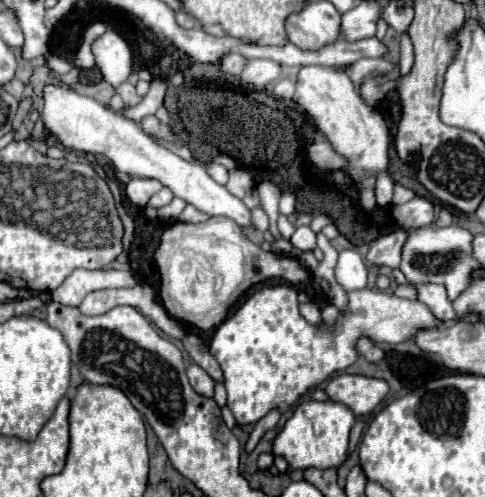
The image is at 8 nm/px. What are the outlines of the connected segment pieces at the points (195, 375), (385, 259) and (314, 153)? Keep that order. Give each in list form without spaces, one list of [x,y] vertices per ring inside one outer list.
[[[190,363],[190,367],[188,367],[188,379],[190,379],[192,387],[200,395],[212,397],[212,393],[214,393],[214,379],[202,367],[198,367],[196,363]]]
[[[398,229],[394,233],[388,233],[388,235],[378,237],[370,245],[370,251],[366,253],[366,259],[372,265],[396,269],[400,265],[400,247],[404,245],[404,235],[406,235],[406,231],[404,229]]]
[[[318,141],[308,147],[308,157],[318,169],[342,169],[346,167],[346,159],[340,157],[328,141]]]

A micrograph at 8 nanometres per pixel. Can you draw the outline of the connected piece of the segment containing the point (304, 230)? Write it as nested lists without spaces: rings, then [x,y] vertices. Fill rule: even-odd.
[[[302,225],[302,227],[296,229],[296,233],[292,235],[290,241],[292,241],[294,247],[298,247],[302,251],[312,251],[316,247],[316,233],[310,227]]]

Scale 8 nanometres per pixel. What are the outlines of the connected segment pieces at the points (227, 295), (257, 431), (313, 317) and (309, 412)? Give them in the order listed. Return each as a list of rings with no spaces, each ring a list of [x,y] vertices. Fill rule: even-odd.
[[[212,217],[198,225],[176,223],[168,227],[160,237],[160,247],[156,249],[156,263],[162,277],[160,299],[166,311],[174,319],[190,323],[202,331],[220,325],[236,299],[254,283],[270,277],[286,279],[292,285],[304,285],[310,281],[308,271],[298,263],[298,259],[260,249],[242,233],[240,227],[236,227],[236,223],[224,217]]]
[[[270,411],[264,418],[255,424],[253,431],[245,445],[245,450],[250,453],[256,447],[264,434],[277,425],[281,414],[278,411]]]
[[[310,301],[299,304],[299,311],[302,316],[312,325],[317,326],[322,324],[320,309],[316,303]]]
[[[302,401],[294,407],[290,419],[284,423],[272,441],[272,453],[284,457],[292,469],[328,469],[342,467],[348,459],[348,435],[356,415],[336,401]]]

